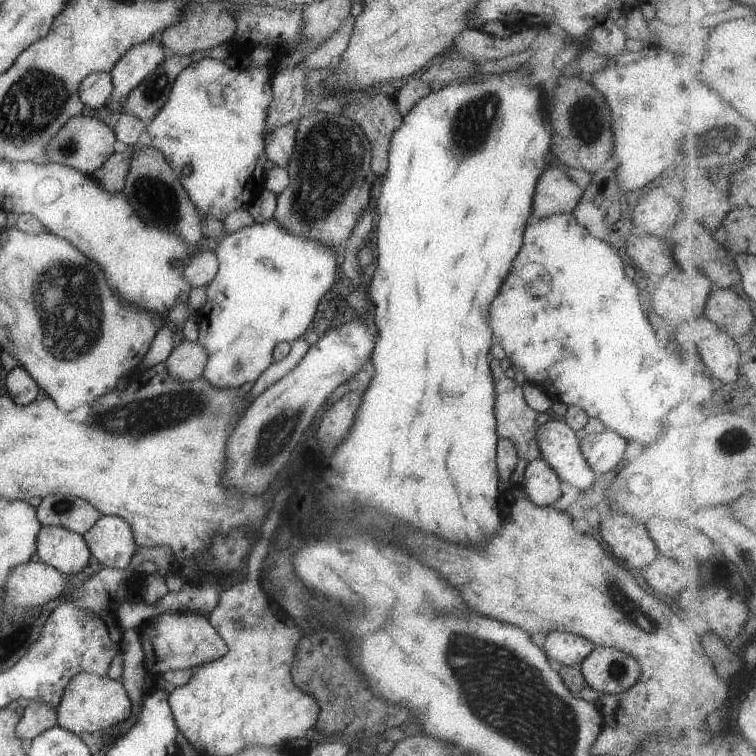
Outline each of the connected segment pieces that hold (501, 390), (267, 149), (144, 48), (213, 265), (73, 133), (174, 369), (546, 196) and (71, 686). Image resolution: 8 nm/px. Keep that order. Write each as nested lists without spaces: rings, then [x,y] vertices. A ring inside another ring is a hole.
[[[489,360],[491,366],[491,376],[493,376],[493,416],[496,421],[496,436],[498,439],[510,440],[515,448],[518,458],[533,461],[540,457],[539,446],[535,440],[535,432],[541,424],[545,424],[550,419],[548,412],[535,413],[530,410],[523,399],[522,386],[519,386],[515,380],[511,378],[510,372],[503,371],[499,366],[499,360]]]
[[[297,119],[285,126],[273,128],[271,132],[265,134],[263,154],[275,166],[286,167],[289,158],[291,158],[291,152],[295,146],[295,122]]]
[[[153,38],[131,46],[115,62],[109,73],[113,91],[104,105],[108,112],[111,114],[121,113],[127,94],[166,57],[165,48]]]
[[[199,244],[196,251],[190,253],[187,264],[181,272],[181,278],[189,284],[189,288],[207,287],[217,272],[217,260],[214,252],[208,250],[203,244]]]
[[[73,116],[49,138],[45,146],[45,156],[47,156],[45,163],[69,166],[89,176],[114,153],[113,142],[115,142],[115,134],[100,120],[88,116]]]
[[[183,340],[167,356],[165,369],[173,380],[194,380],[201,376],[207,362],[207,350],[197,342]]]
[[[546,167],[537,178],[529,218],[543,219],[555,214],[570,214],[584,191],[573,183],[564,170]]]
[[[93,673],[74,674],[64,686],[60,701],[56,706],[56,725],[73,734],[97,732],[122,723],[130,713],[131,703],[120,679],[98,677]]]

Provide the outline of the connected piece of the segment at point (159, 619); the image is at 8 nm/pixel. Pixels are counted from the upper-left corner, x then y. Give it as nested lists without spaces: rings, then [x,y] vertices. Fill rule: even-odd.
[[[186,611],[159,614],[141,626],[140,636],[143,666],[153,676],[177,669],[193,669],[221,658],[228,651],[225,641],[209,624],[208,618],[200,613]]]

